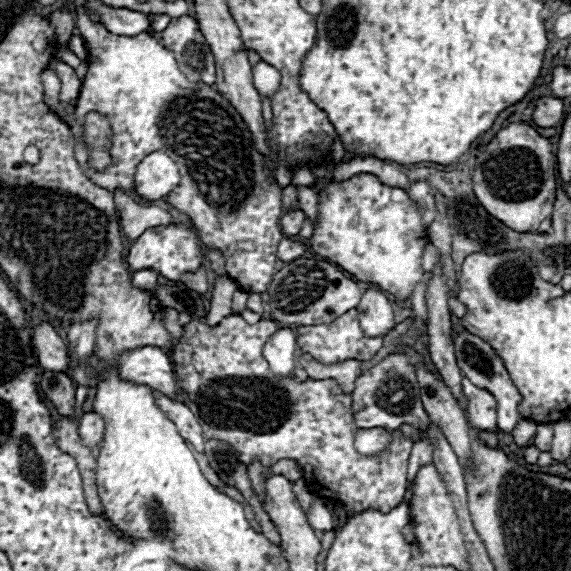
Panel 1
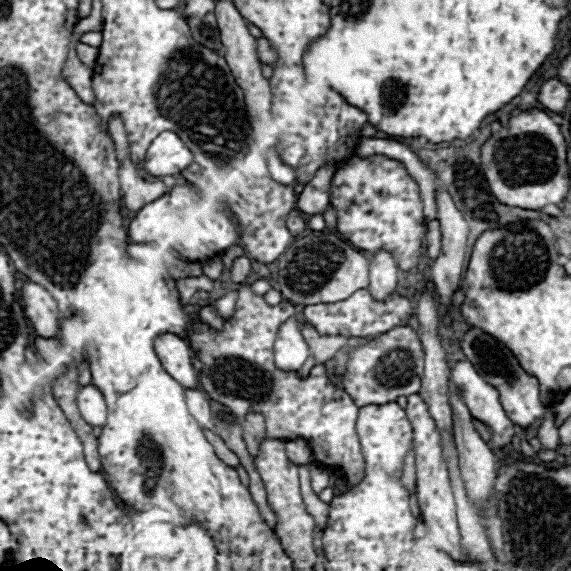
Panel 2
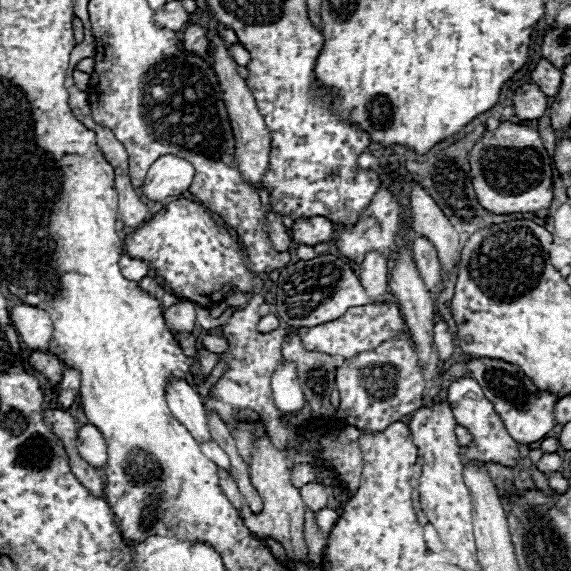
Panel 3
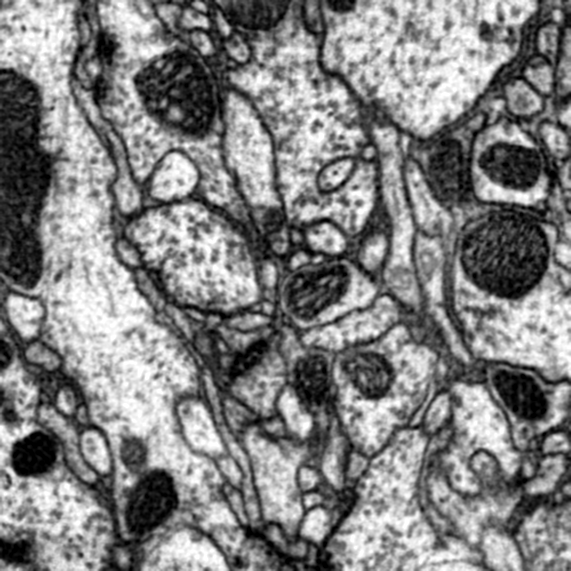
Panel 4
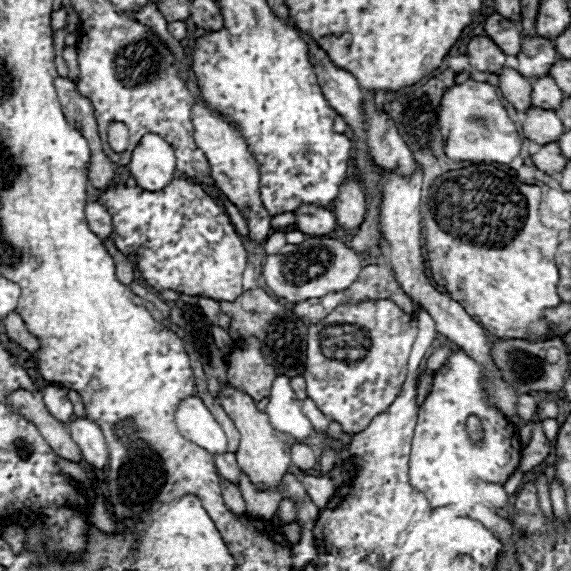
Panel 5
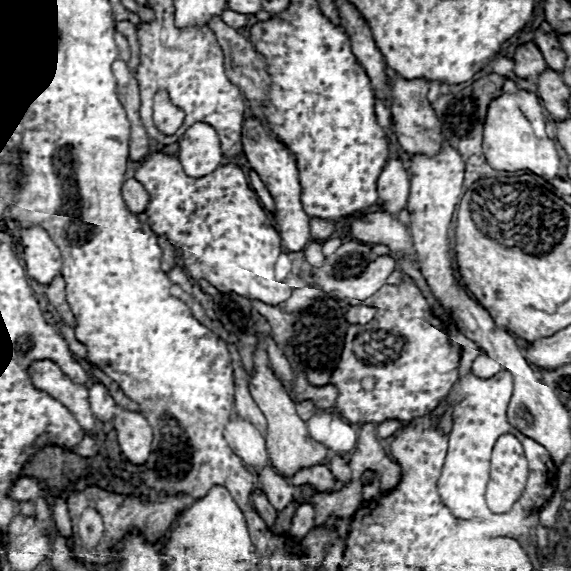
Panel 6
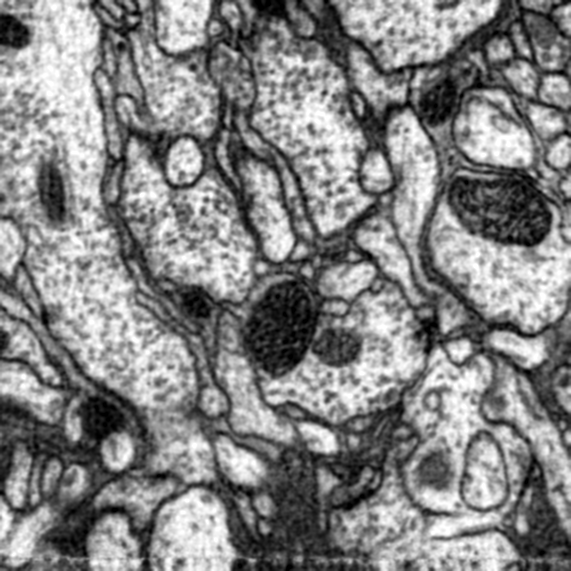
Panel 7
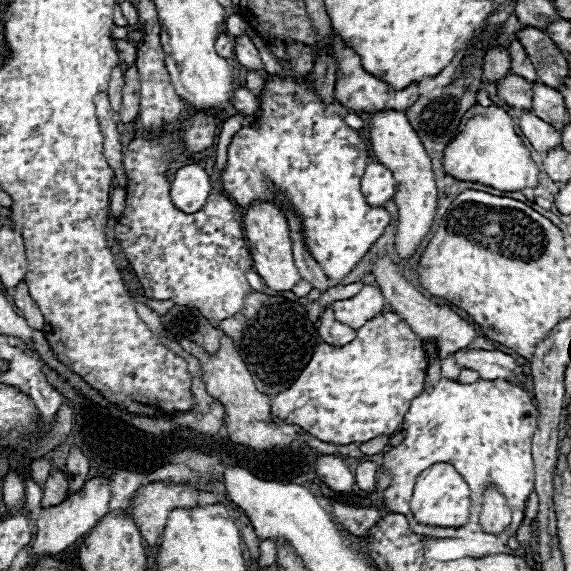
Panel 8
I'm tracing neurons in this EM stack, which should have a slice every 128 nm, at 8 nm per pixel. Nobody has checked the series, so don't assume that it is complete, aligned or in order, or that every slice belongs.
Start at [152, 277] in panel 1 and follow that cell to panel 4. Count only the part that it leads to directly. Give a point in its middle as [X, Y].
[128, 254]

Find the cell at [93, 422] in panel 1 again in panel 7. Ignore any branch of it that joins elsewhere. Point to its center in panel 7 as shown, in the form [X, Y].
[117, 451]

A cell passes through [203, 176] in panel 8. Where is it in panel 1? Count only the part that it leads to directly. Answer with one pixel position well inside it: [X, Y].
[157, 175]

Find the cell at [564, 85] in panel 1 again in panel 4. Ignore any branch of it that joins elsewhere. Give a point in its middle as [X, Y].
[539, 72]

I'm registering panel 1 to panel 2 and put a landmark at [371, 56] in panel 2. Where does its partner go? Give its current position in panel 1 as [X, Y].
[354, 78]

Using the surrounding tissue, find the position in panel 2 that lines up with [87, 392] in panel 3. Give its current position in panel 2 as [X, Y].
[91, 358]

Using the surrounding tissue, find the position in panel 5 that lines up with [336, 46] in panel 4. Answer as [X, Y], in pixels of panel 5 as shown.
[303, 20]

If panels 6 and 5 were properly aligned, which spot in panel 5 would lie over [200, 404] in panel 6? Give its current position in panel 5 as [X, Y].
[163, 411]

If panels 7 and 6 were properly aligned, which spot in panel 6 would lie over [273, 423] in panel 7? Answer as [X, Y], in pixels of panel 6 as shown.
[300, 425]

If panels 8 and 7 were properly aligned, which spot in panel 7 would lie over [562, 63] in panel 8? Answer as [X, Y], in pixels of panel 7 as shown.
[560, 40]

